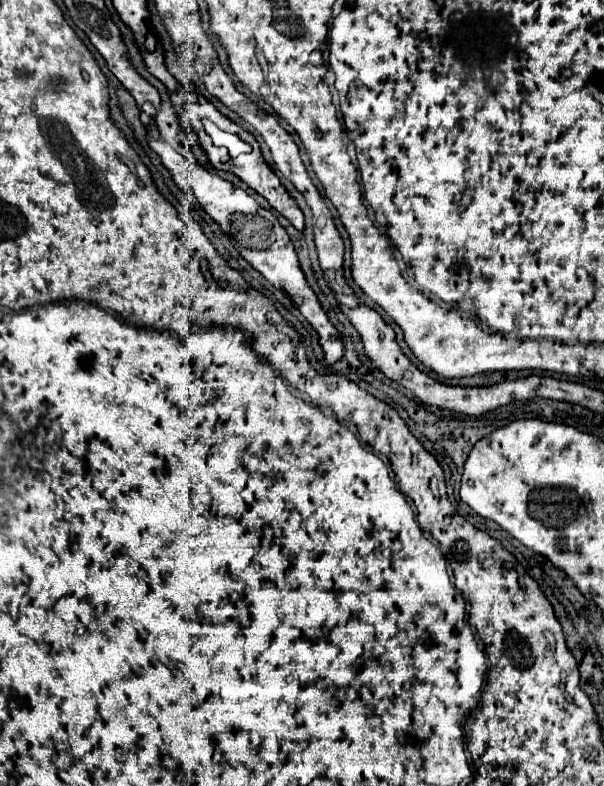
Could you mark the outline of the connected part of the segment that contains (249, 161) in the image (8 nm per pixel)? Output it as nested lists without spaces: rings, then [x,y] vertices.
[[[253,142],[253,152],[243,158],[241,168],[223,168],[223,172],[231,172],[237,178],[241,178],[249,188],[253,188],[257,194],[267,198],[271,206],[283,214],[297,230],[303,230],[303,214],[295,200],[287,194],[287,190],[281,186],[277,174],[267,166],[259,152],[259,144]]]

